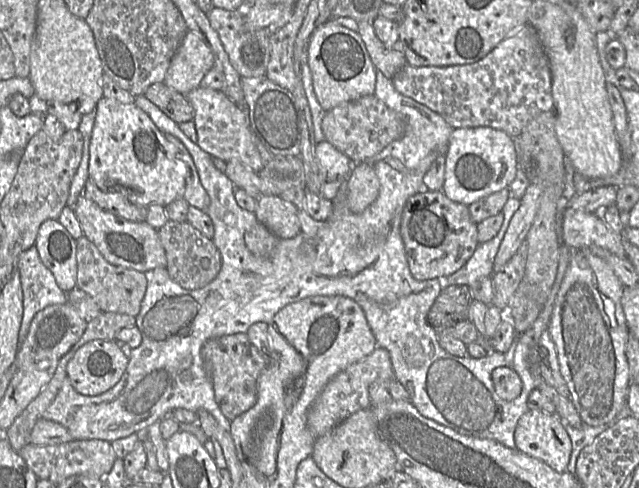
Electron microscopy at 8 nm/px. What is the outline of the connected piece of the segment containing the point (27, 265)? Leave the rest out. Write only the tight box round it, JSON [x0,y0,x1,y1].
[17,246,68,346]

